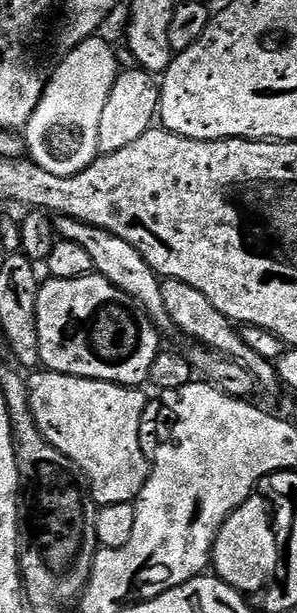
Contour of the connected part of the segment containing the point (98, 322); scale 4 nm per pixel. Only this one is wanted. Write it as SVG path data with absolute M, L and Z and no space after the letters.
M90 273L77 276L81 283L72 279L46 278L37 292L37 332L39 333L40 366L46 371L74 375L80 379L94 379L114 383L120 387L140 388L150 382L152 365L163 351L162 332L149 318L149 312L136 303L127 293L117 295L115 285L101 283L102 275Z

